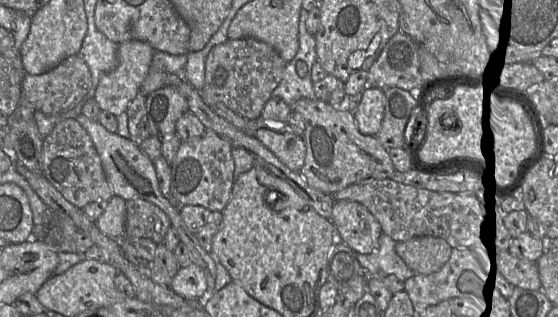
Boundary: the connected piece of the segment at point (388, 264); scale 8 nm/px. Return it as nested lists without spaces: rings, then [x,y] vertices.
[[[382,232],[378,247],[369,254],[356,254],[356,258],[364,270],[366,277],[395,275],[399,280],[406,281],[415,275],[395,251],[396,242]]]

